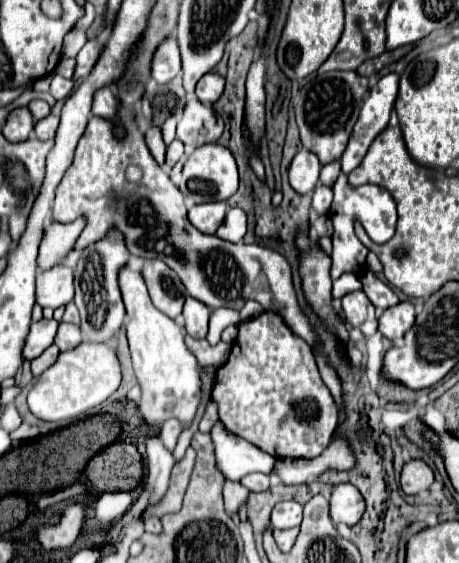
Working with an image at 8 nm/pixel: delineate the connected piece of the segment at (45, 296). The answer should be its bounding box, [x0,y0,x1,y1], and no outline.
[36,265,74,307]

